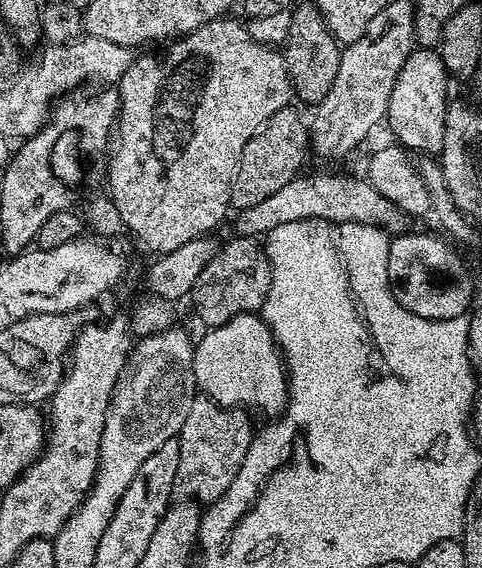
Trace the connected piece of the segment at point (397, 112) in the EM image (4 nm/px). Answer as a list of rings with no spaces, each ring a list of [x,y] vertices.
[[[413,50],[406,65],[402,65],[402,73],[398,73],[388,106],[386,127],[392,130],[396,138],[393,140],[399,146],[420,157],[439,156],[446,137],[446,111],[450,102],[448,83],[450,76],[435,50]]]

